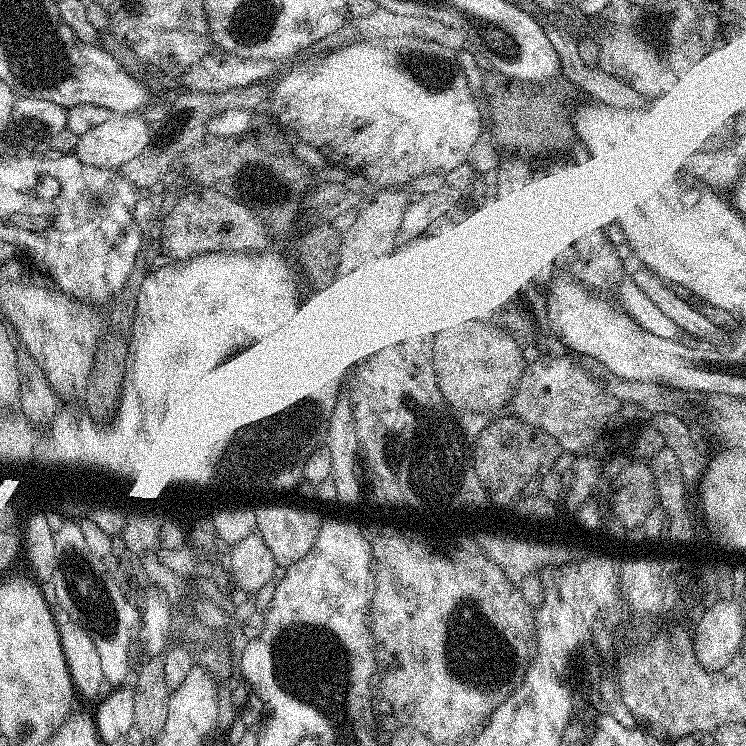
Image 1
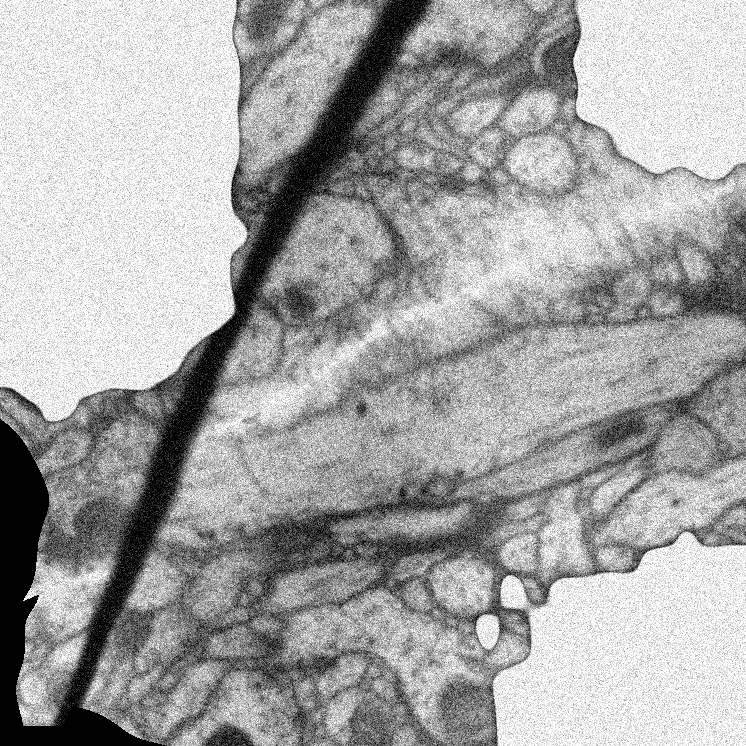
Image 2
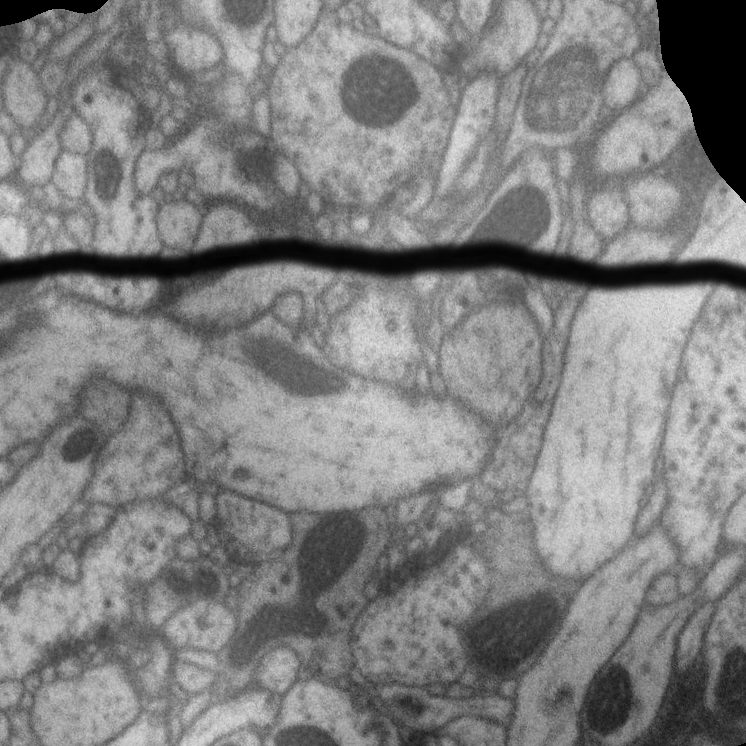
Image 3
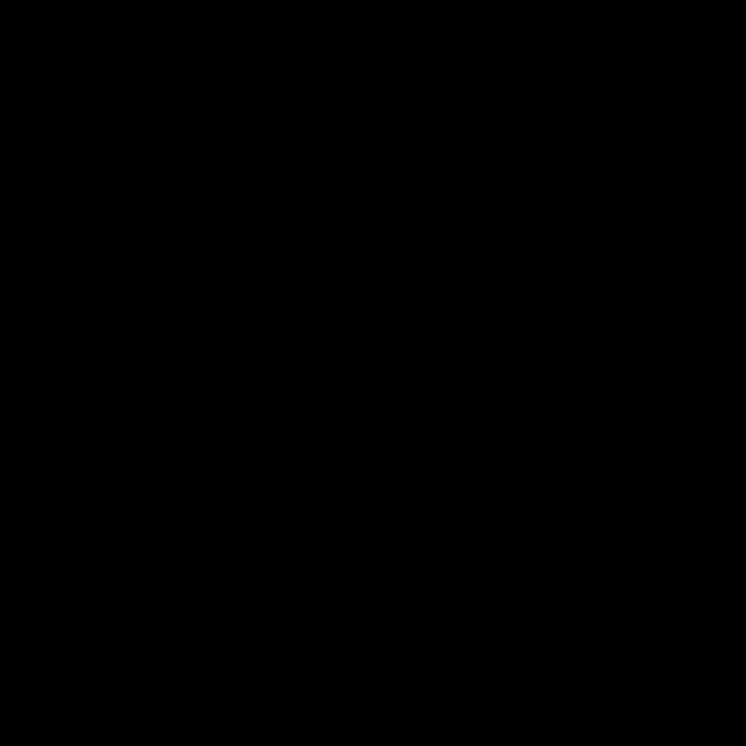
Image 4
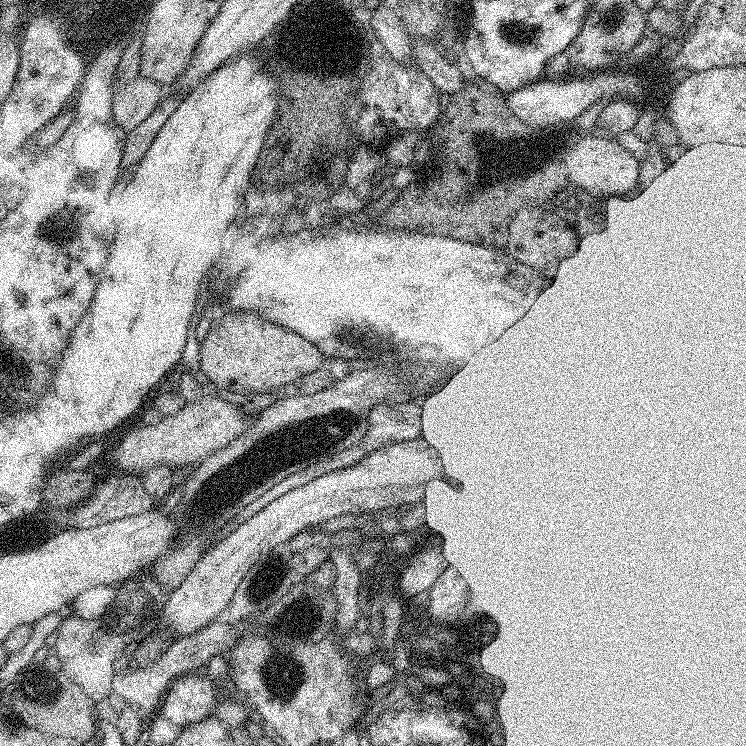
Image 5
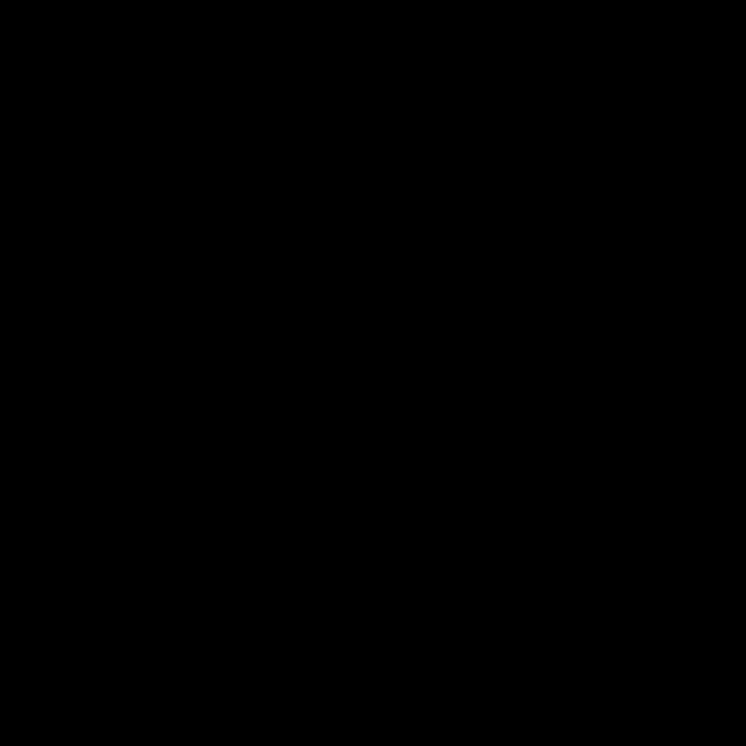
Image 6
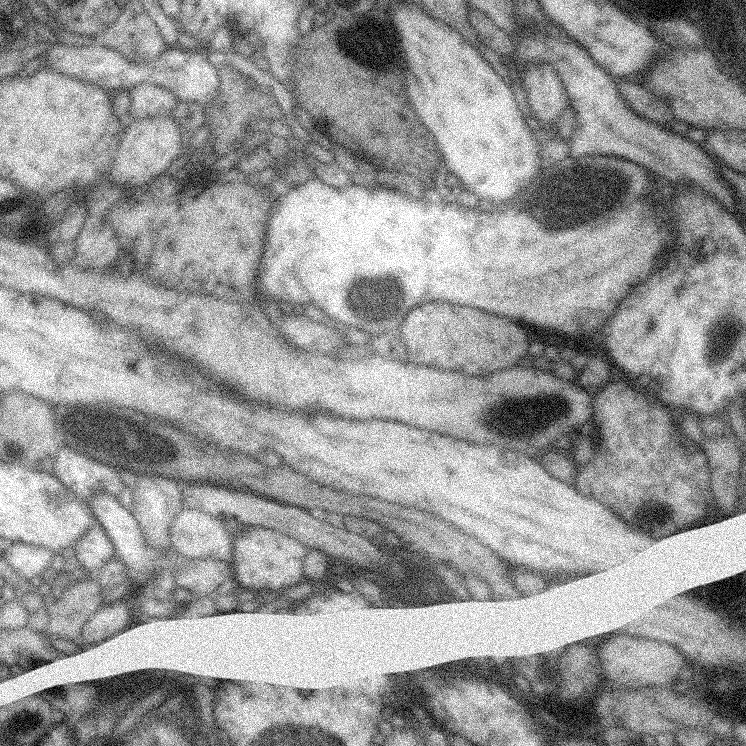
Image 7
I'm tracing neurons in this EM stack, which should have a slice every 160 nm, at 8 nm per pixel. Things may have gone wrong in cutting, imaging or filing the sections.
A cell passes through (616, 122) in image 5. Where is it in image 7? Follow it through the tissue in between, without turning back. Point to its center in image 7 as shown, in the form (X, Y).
(146, 101)

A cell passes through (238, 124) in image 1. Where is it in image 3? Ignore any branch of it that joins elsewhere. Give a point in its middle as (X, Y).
(277, 671)

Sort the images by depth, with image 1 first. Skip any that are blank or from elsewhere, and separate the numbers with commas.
1, 3, 5, 7, 2

